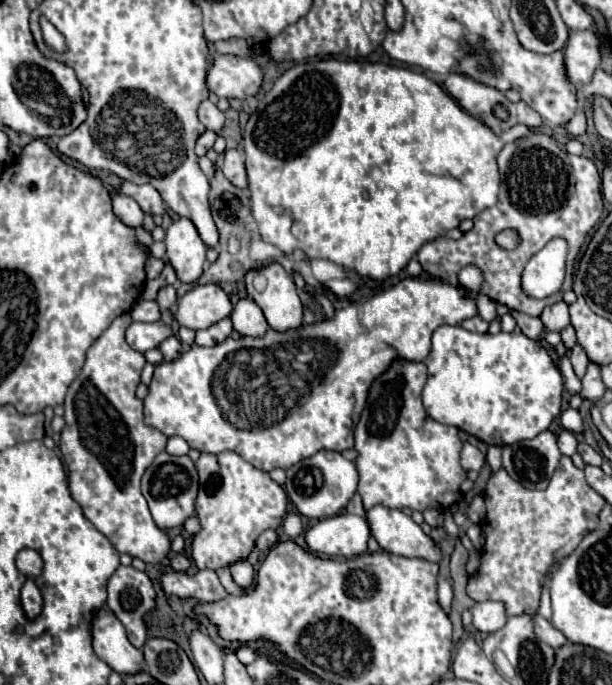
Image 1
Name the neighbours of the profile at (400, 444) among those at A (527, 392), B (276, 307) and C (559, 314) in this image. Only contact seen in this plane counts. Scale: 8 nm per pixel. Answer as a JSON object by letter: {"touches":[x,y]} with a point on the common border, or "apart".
{"A":{"touches":[423,405]},"B":"apart","C":"apart"}

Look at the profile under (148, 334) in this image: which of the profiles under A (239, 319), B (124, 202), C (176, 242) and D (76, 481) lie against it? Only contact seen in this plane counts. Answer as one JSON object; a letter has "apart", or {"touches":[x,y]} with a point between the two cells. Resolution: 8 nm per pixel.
{"A":"apart","B":"apart","C":"apart","D":{"touches":[128,342]}}

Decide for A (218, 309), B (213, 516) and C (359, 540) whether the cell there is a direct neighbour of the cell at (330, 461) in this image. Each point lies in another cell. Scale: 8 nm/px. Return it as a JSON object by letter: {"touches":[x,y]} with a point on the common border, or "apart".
{"A":"apart","B":{"touches":[286,494]},"C":{"touches":[330,516]}}

